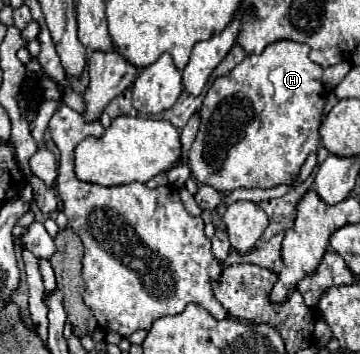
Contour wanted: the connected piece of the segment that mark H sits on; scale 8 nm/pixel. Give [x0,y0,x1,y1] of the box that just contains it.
[189,40,325,194]

